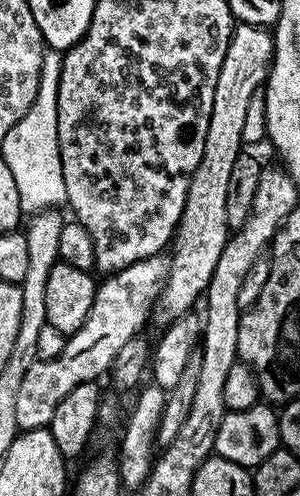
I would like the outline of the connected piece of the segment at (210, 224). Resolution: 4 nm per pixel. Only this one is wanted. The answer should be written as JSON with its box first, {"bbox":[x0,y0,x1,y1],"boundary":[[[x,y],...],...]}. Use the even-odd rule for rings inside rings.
{"bbox":[158,24,276,318],"boundary":[[[237,24],[226,47],[226,59],[218,71],[218,87],[214,87],[214,107],[210,111],[210,127],[206,127],[206,147],[202,159],[190,179],[184,210],[176,225],[176,235],[170,245],[168,279],[158,298],[159,308],[164,308],[165,318],[180,317],[201,300],[204,290],[214,275],[218,255],[226,247],[230,230],[226,223],[226,187],[230,184],[230,171],[245,144],[243,127],[246,109],[251,96],[261,92],[272,69],[272,55],[276,52],[273,34],[267,28]]]}

